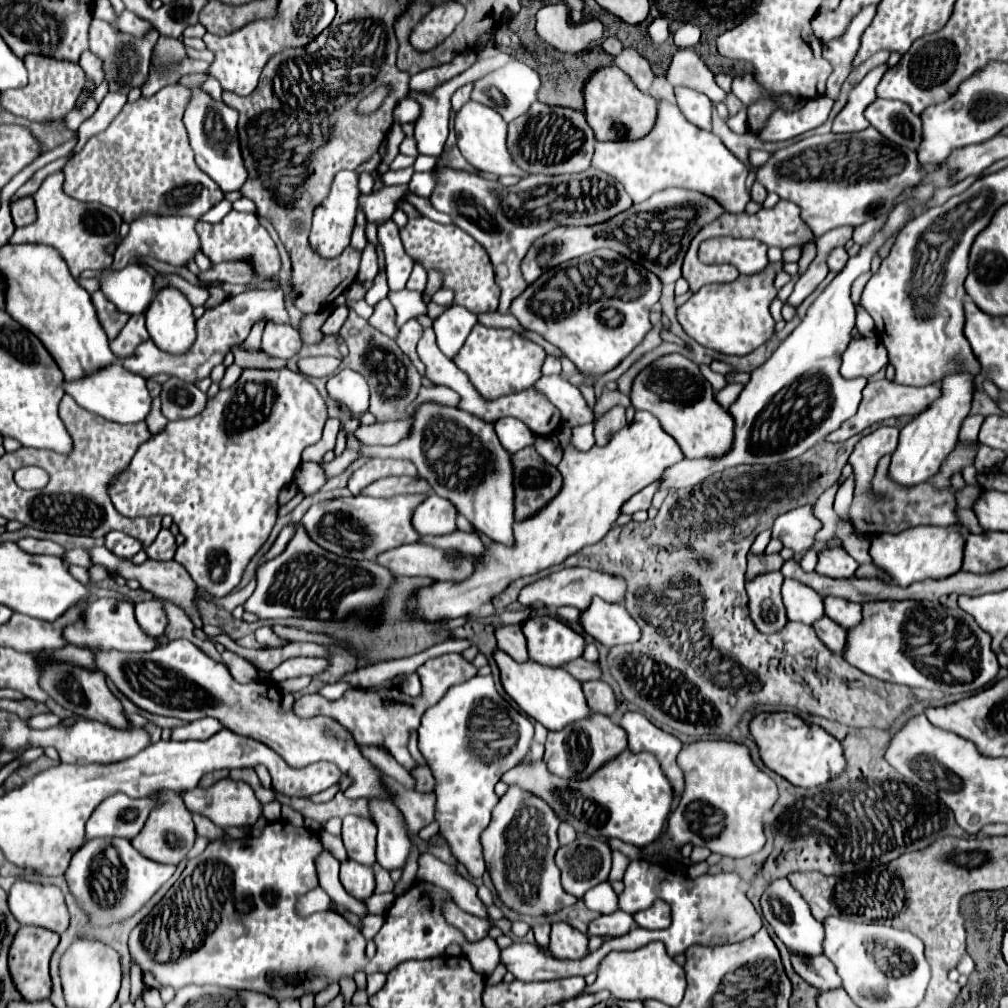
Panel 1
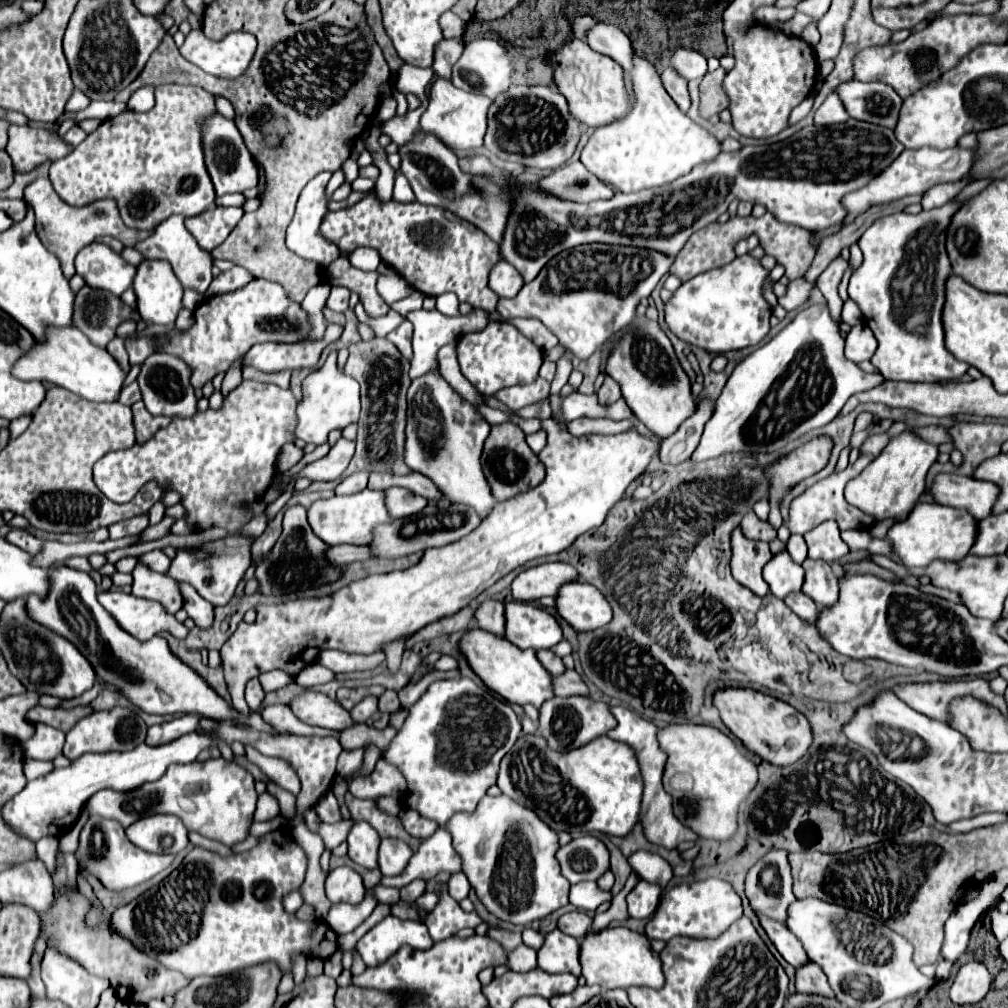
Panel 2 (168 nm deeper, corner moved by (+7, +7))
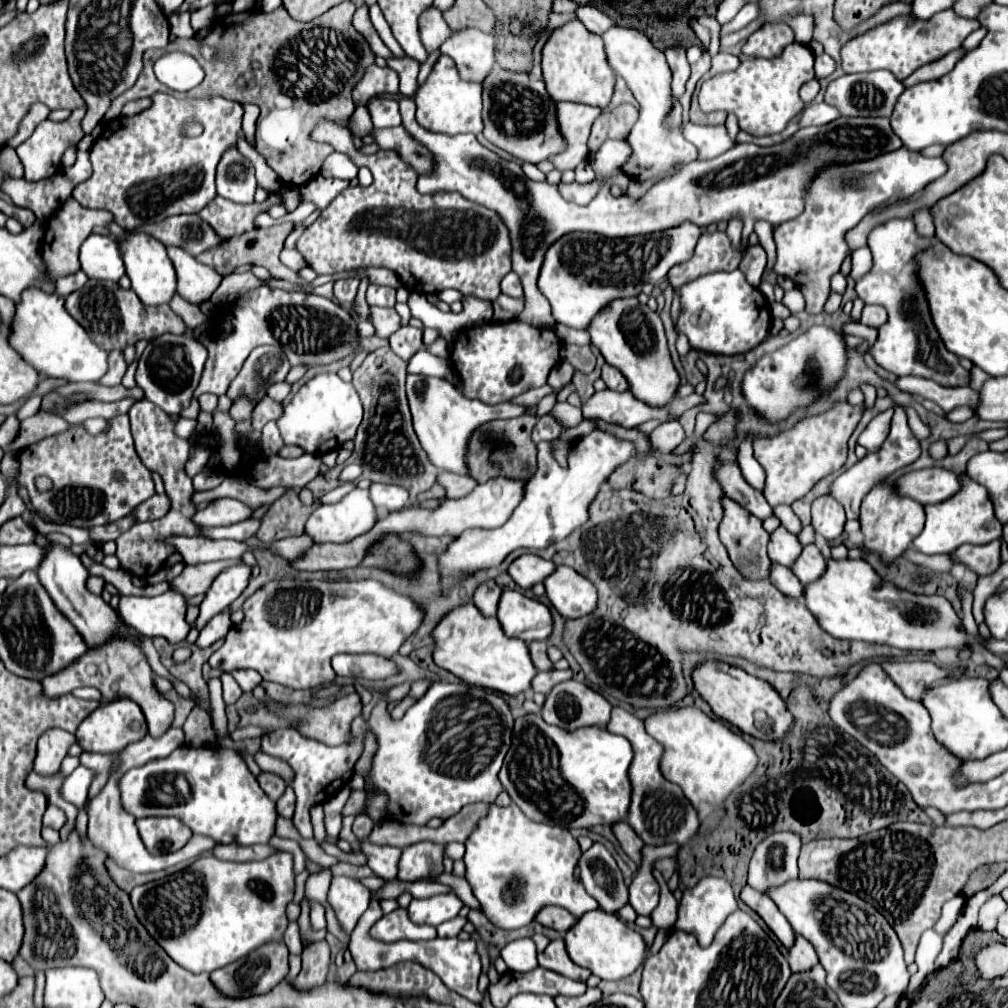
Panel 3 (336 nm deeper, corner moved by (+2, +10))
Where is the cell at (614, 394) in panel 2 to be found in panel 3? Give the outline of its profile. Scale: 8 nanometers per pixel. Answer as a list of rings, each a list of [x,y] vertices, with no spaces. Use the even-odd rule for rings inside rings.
[[[603,365],[603,373],[601,373],[601,379],[605,381],[605,385],[607,385],[607,389],[613,389],[613,391],[627,391],[629,389],[629,383],[625,381],[625,377],[621,375],[621,371],[619,369],[615,369],[615,367],[611,367],[611,365]]]

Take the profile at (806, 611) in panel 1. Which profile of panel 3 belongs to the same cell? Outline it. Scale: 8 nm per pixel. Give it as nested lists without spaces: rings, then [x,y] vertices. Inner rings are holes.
[[[779,527],[769,541],[769,559],[773,563],[779,563],[791,569],[791,565],[795,565],[799,555],[801,555],[801,545],[797,537],[791,535],[787,529]]]

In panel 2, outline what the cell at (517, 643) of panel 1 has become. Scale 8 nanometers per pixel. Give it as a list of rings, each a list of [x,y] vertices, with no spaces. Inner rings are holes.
[[[484,600],[474,612],[476,624],[492,634],[504,636],[504,604],[498,600]]]

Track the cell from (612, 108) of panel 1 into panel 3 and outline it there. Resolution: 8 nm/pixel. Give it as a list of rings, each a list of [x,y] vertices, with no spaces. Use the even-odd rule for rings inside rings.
[[[581,21],[557,29],[543,47],[543,79],[555,101],[571,101],[605,109],[615,91],[615,73],[605,57],[603,39],[589,33]]]

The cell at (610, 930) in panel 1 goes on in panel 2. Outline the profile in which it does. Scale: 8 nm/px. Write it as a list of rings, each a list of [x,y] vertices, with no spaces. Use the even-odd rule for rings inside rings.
[[[570,912],[562,914],[558,918],[558,930],[562,930],[568,936],[576,936],[576,940],[582,940],[592,924],[592,918],[586,916],[584,912]]]

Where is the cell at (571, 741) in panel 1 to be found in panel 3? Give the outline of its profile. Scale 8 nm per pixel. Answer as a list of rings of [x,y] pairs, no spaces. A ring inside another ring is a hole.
[[[571,679],[547,695],[541,717],[549,725],[577,731],[581,727],[607,727],[611,711],[613,707],[603,695]]]

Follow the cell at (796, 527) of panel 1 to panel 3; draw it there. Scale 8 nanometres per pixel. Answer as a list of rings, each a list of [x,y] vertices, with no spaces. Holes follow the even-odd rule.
[[[895,407],[895,415],[893,415],[893,421],[891,421],[891,433],[889,437],[885,439],[883,447],[875,453],[867,453],[861,461],[857,461],[853,467],[849,467],[847,471],[843,471],[833,483],[831,483],[831,489],[829,489],[829,497],[833,497],[835,501],[839,501],[847,513],[847,519],[859,519],[859,503],[863,499],[863,495],[869,491],[869,487],[879,481],[881,477],[887,477],[891,475],[893,471],[901,469],[901,467],[907,467],[911,465],[913,461],[917,461],[921,455],[921,445],[917,441],[917,437],[913,435],[909,423],[907,423],[907,413],[903,407]]]

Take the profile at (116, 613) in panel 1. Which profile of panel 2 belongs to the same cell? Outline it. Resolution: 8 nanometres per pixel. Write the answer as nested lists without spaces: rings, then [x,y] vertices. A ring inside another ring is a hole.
[[[100,592],[98,602],[114,616],[114,620],[138,640],[150,640],[156,634],[170,632],[176,638],[186,638],[188,630],[164,610],[162,604],[146,598],[136,598],[126,592]]]

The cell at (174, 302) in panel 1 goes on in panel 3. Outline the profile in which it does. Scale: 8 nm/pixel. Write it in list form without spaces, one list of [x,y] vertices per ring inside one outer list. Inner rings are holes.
[[[135,233],[133,237],[127,235],[127,241],[119,245],[123,263],[127,267],[127,277],[131,279],[131,289],[137,293],[137,297],[145,305],[167,305],[173,295],[177,293],[177,279],[175,279],[175,269],[171,259],[167,257],[165,245],[151,235],[145,233]]]

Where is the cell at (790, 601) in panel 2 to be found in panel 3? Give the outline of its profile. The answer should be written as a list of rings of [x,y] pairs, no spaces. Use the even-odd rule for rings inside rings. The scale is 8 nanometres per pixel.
[[[773,563],[769,581],[771,581],[781,593],[785,593],[787,597],[801,599],[803,593],[805,593],[805,587],[801,585],[801,581],[797,581],[797,577],[793,575],[793,571],[787,569],[787,567],[783,567],[783,565],[775,565],[775,563]]]

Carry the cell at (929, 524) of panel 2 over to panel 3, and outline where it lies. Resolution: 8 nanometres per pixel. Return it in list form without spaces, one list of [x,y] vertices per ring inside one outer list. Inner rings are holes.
[[[961,475],[963,485],[957,497],[951,497],[949,501],[935,503],[935,505],[925,505],[927,521],[925,529],[921,531],[919,537],[913,539],[913,547],[919,549],[925,555],[935,555],[935,553],[953,553],[957,547],[963,543],[971,545],[985,545],[997,537],[1001,537],[1001,523],[997,521],[993,513],[993,503],[987,495],[987,489],[971,481],[967,475]]]

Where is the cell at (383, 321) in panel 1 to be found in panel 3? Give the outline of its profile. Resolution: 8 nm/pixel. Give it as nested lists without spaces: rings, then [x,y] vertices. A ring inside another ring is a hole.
[[[369,285],[367,289],[367,303],[373,307],[393,307],[395,305],[395,289],[383,285]]]

